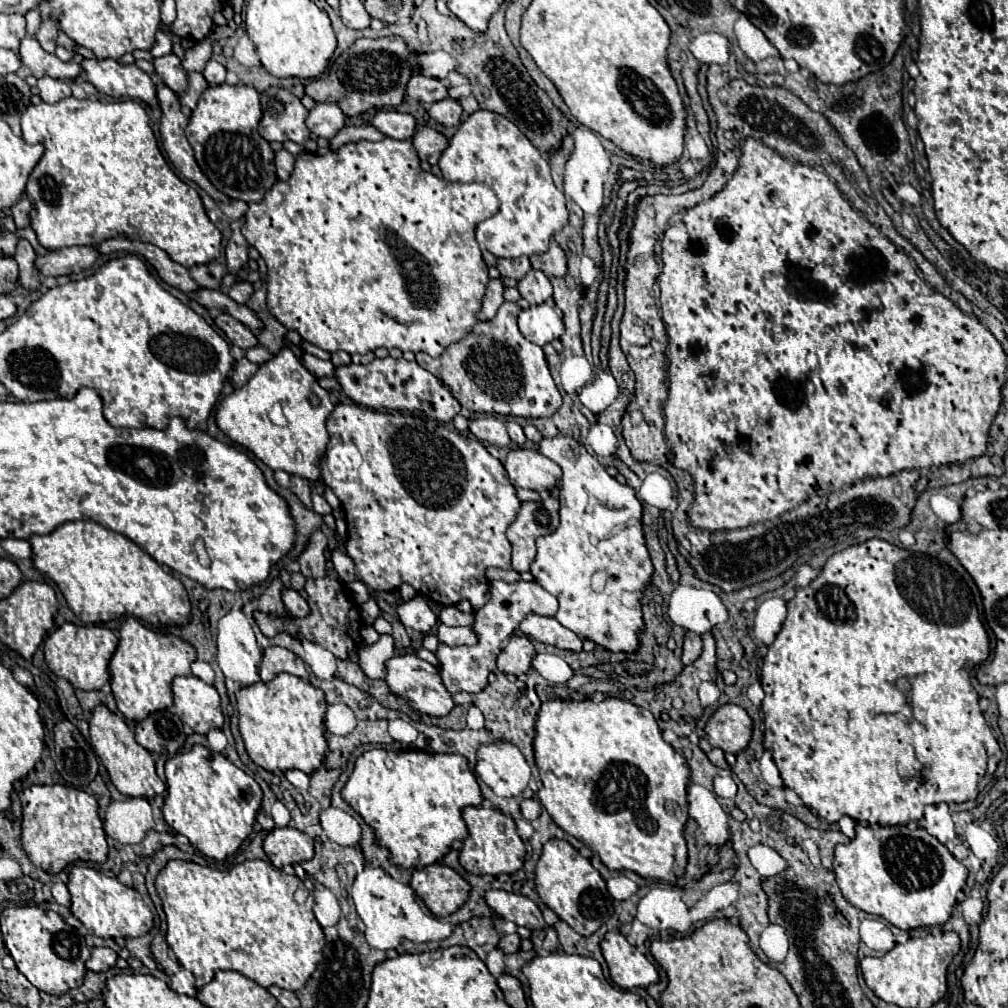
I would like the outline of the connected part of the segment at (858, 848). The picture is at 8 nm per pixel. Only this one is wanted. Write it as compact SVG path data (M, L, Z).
M860 824L854 840L836 846L834 874L852 906L884 918L900 930L944 924L956 906L956 894L968 878L966 866L924 828L870 828Z

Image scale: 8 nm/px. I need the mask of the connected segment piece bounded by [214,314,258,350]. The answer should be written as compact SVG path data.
M220 314L220 316L216 316L214 322L216 322L216 326L228 336L228 340L230 340L232 344L236 344L238 348L248 350L248 348L254 348L254 346L258 344L254 332L250 332L242 322L234 320L230 314Z

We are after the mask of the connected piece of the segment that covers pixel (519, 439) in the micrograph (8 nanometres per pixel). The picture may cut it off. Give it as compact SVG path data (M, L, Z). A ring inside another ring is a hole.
M506 422L506 428L508 428L508 434L510 434L512 442L514 442L516 446L524 446L524 442L526 442L526 436L524 436L524 430L522 430L522 426L520 426L518 422Z

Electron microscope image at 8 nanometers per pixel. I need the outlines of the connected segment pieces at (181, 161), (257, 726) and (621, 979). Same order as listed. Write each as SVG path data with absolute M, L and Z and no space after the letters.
M158 86L158 102L162 108L162 122L160 122L160 136L162 136L162 146L174 164L174 168L188 180L196 182L210 198L216 202L230 202L226 194L216 190L210 180L202 174L200 166L194 160L192 146L188 144L184 136L184 128L188 124L188 118L180 112L180 102L176 94L168 86Z
M278 674L270 682L256 682L244 686L236 692L238 714L240 714L240 734L246 744L246 752L252 762L268 772L302 770L312 774L320 768L328 744L326 744L326 700L324 692L314 688L310 682L292 676Z
M608 932L600 946L610 968L610 976L620 988L648 988L650 984L660 982L656 966L642 952L630 946L620 932Z

